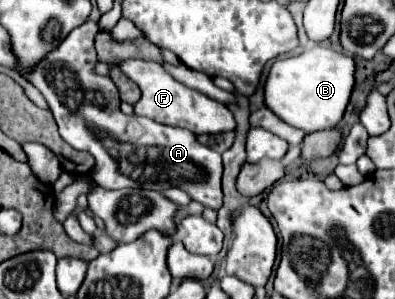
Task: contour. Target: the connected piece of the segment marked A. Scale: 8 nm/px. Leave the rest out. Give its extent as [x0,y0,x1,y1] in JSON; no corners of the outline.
[23,20,223,210]

